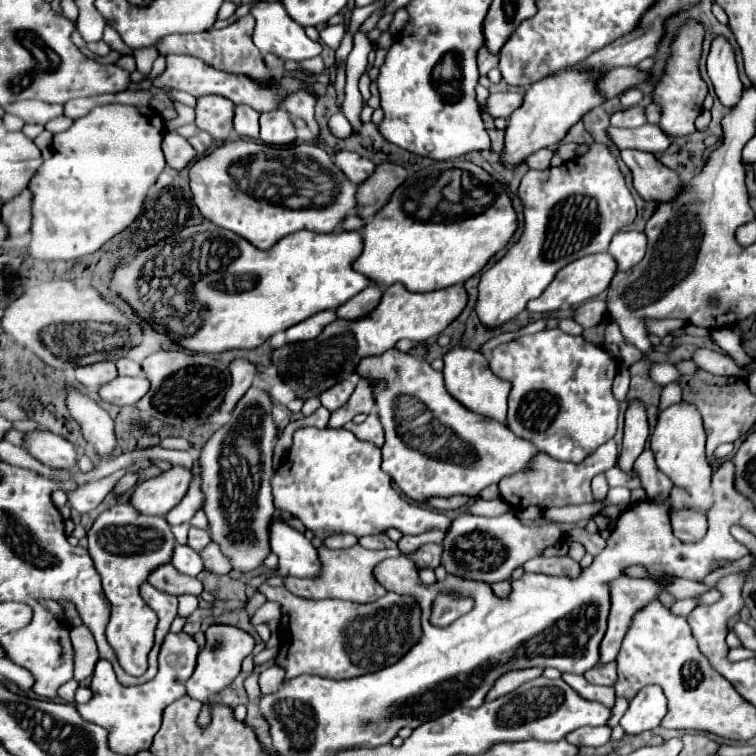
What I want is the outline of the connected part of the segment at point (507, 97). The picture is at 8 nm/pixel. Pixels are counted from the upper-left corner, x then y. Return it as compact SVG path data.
M505 92L505 94L489 94L487 98L487 104L483 108L483 112L487 112L489 116L497 118L497 116L503 116L503 118L509 118L511 112L515 108L519 108L523 102L523 96L517 94L517 92Z

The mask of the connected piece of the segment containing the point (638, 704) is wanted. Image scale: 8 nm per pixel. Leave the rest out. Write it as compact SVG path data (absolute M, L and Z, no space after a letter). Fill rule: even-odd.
M655 684L645 686L629 704L627 712L621 718L621 726L627 734L641 734L653 730L661 724L667 712L667 700L661 688Z

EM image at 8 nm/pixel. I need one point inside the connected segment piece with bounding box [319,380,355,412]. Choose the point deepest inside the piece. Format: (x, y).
(335, 397)

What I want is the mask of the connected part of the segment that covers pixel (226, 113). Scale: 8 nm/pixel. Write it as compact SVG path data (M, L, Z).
M201 96L195 106L195 126L223 142L233 132L233 108L235 104L223 96Z

